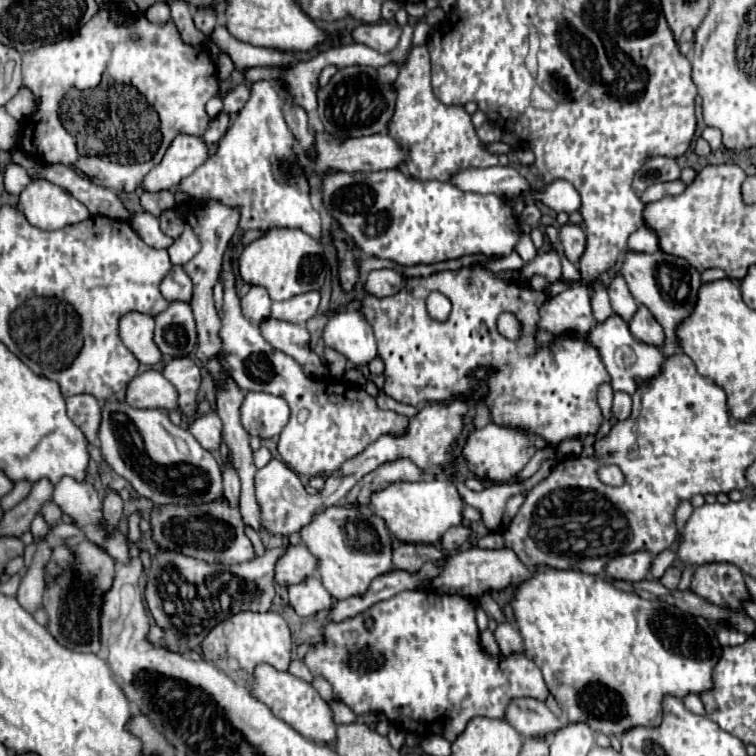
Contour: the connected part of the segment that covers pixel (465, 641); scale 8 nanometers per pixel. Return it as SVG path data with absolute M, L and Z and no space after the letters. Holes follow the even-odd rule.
M402 591L388 601L374 603L366 613L344 619L340 623L326 623L322 631L322 643L308 649L304 657L312 675L322 675L334 689L334 697L344 701L356 715L378 711L388 717L390 723L400 725L406 733L442 735L454 741L472 717L502 717L506 703L514 697L534 697L544 701L548 687L538 667L526 659L524 653L510 657L490 657L478 643L478 625L474 619L474 605L466 597L446 597L428 591ZM370 617L372 625L366 625Z

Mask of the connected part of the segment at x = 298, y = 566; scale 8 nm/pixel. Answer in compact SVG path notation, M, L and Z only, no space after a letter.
M288 545L284 555L276 561L274 567L274 579L278 585L296 585L302 579L306 579L306 575L312 575L316 571L316 559L314 555L310 555L310 551L306 551L306 547L302 545Z

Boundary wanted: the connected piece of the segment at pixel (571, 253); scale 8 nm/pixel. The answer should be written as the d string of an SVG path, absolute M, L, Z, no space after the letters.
M566 223L560 227L560 243L564 247L568 261L578 263L578 259L582 257L582 251L586 249L586 235L578 225Z

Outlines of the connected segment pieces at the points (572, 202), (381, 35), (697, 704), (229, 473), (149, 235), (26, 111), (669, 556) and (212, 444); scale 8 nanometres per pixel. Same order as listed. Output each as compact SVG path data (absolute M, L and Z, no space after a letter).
M554 181L552 185L546 185L544 191L530 191L530 193L522 193L516 201L516 215L520 215L522 207L526 205L526 199L538 199L544 205L548 205L554 211L566 211L566 213L574 213L580 209L580 195L574 189L574 185L566 183L566 181Z
M376 23L376 25L358 25L352 31L354 43L364 43L370 49L376 49L378 53L390 53L400 39L400 27L392 23Z
M688 694L683 699L685 706L693 713L704 715L705 709L701 699L695 694Z
M234 467L224 469L224 497L230 503L230 507L238 507L240 497L240 479Z
M134 213L134 215L130 215L130 225L140 235L140 239L150 247L164 249L164 247L172 245L172 239L160 231L158 219L154 215L150 215L150 213Z
M22 87L18 91L18 95L14 95L14 99L10 99L6 103L6 111L10 111L10 115L18 121L22 121L24 117L32 115L34 113L34 107L36 107L36 95L26 91L26 87Z
M666 549L666 551L658 553L658 555L654 557L654 561L652 561L650 575L652 575L654 579L660 579L660 577L664 575L664 571L674 563L674 559L676 559L676 553L674 553L672 549Z
M212 411L208 415L196 417L190 425L190 433L198 439L198 443L202 443L204 449L208 449L208 451L220 449L220 445L222 445L222 421L220 421L218 413Z

